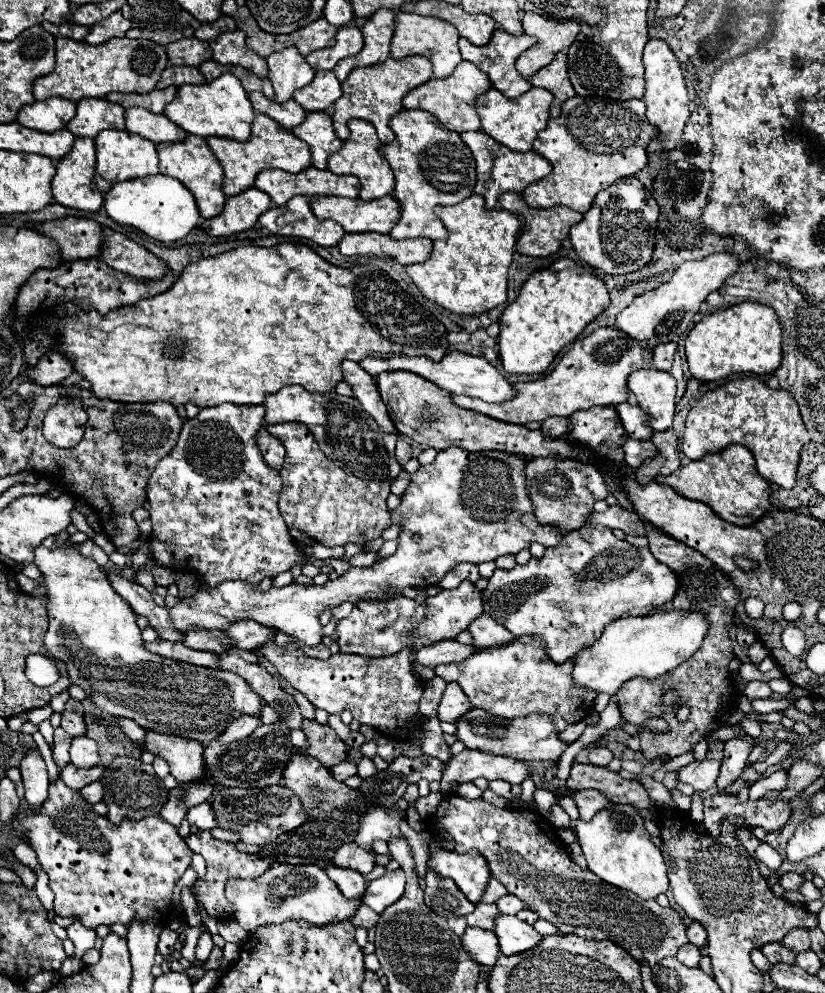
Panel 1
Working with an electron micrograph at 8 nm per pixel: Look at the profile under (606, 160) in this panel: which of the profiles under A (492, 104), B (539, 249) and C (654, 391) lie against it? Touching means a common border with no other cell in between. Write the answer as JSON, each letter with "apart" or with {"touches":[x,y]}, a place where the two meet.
{"A":{"touches":[539,132]},"B":{"touches":[551,206]},"C":"apart"}

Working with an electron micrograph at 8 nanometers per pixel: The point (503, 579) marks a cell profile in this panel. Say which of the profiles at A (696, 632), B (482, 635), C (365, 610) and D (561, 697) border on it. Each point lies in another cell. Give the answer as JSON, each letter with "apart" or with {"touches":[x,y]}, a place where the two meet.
{"A":{"touches":[607,626]},"B":{"touches":[499,623]},"C":{"touches":[482,600]},"D":{"touches":[545,648]}}

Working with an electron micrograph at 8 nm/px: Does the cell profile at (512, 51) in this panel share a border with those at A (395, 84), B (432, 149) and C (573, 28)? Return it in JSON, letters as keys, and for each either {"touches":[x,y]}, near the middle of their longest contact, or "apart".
{"A":"apart","B":"apart","C":{"touches":[524,51]}}

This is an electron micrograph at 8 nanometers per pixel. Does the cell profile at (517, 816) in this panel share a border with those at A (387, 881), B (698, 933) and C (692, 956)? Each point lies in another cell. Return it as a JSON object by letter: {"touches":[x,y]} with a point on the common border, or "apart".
{"A":"apart","B":{"touches":[686,935]},"C":{"touches":[680,947]}}

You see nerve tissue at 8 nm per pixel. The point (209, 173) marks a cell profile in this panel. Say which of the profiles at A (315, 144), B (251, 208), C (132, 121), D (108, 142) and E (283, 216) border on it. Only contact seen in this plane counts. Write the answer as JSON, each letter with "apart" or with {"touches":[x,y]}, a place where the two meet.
{"A":"apart","B":{"touches":[218,213]},"C":{"touches":[172,142]},"D":{"touches":[157,157]},"E":"apart"}

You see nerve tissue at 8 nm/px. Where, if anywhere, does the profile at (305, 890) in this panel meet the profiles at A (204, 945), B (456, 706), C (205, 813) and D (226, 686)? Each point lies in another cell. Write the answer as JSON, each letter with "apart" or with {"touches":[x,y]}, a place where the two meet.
{"A":"apart","B":"apart","C":"apart","D":"apart"}

